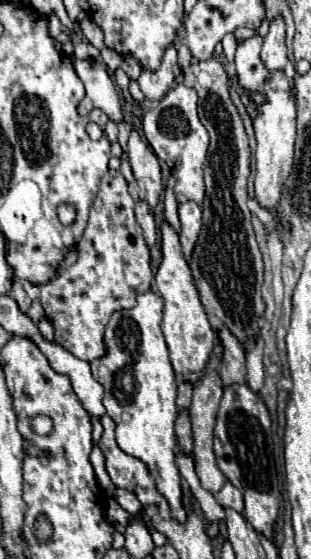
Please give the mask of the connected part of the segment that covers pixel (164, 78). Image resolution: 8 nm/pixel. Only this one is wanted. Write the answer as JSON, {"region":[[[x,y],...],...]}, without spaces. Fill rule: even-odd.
{"region":[[[172,47],[164,53],[162,67],[158,71],[154,71],[154,73],[142,71],[138,85],[140,85],[146,99],[158,101],[160,97],[164,97],[170,91],[170,87],[174,85],[174,73],[172,73],[174,65],[176,65],[176,47]]]}

